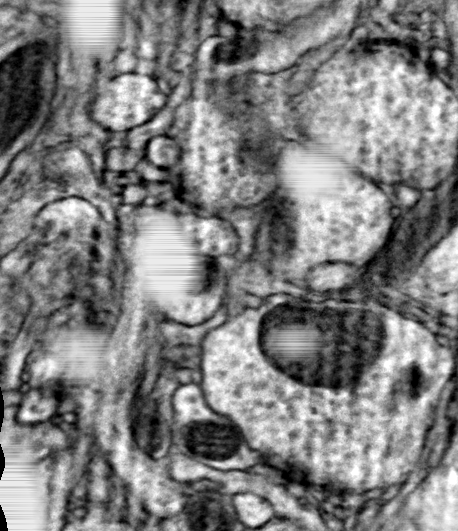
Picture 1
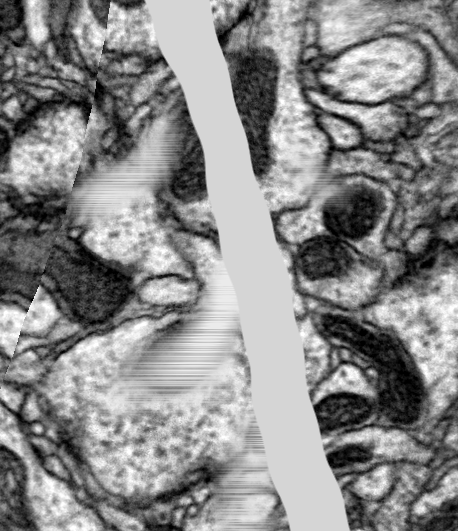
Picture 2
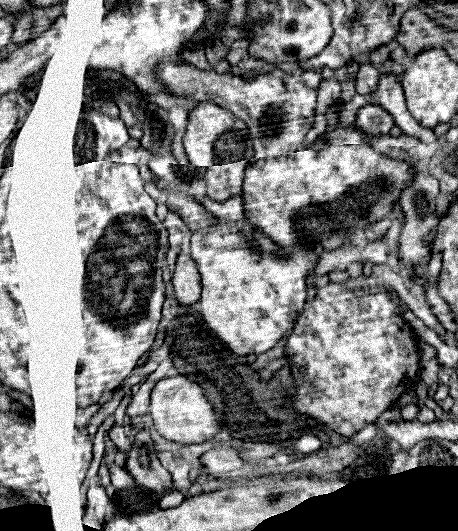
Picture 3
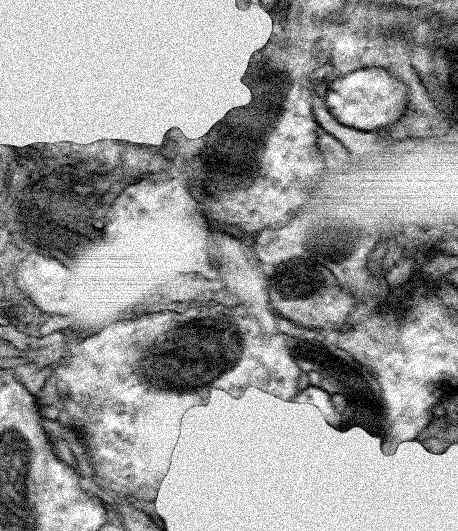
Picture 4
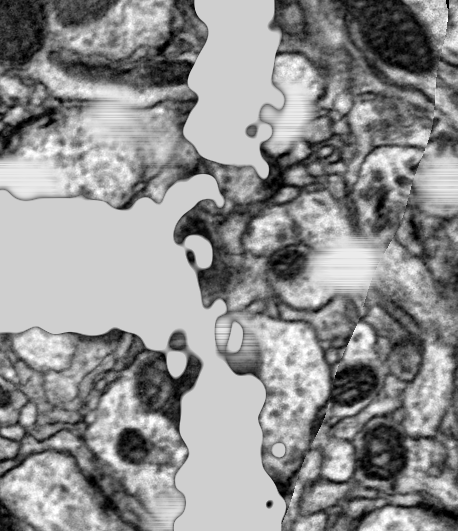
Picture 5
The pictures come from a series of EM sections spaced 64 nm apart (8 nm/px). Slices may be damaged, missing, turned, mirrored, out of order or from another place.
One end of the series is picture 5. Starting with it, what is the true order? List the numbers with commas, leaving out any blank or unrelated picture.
5, 1, 3, 4, 2

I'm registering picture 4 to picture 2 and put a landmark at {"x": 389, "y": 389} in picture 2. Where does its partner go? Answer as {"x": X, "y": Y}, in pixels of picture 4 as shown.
{"x": 355, "y": 417}

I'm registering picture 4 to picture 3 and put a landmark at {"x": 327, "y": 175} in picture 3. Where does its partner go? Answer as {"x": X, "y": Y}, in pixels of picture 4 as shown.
{"x": 282, "y": 145}

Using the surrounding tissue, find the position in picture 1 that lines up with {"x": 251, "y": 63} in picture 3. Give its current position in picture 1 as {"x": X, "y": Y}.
{"x": 110, "y": 265}

